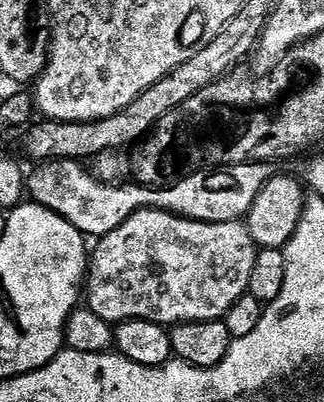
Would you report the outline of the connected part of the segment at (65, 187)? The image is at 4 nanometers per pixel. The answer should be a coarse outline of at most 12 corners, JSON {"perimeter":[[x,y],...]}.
{"perimeter":[[79,161],[38,164],[30,200],[84,236],[138,209],[246,218],[274,162],[184,174],[169,186],[100,181]]}

